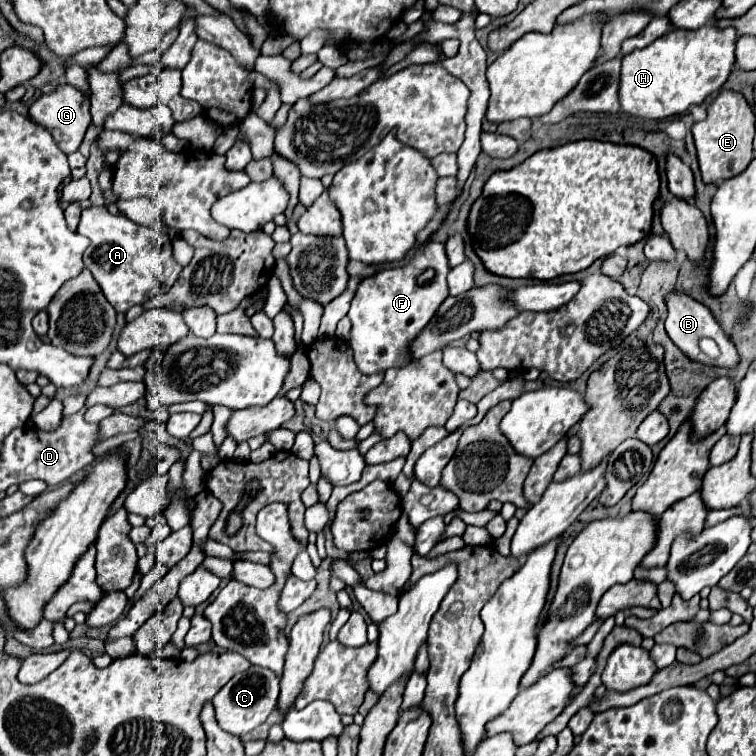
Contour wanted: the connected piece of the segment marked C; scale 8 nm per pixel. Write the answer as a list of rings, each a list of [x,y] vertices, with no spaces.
[[[250,666],[246,672],[236,674],[212,700],[216,722],[220,724],[220,728],[234,736],[242,736],[254,730],[256,726],[260,726],[278,704],[278,694],[280,694],[278,684],[280,678],[272,670],[260,666]]]

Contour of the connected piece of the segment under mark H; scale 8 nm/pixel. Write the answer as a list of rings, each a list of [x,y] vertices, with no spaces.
[[[708,24],[698,30],[670,30],[668,34],[654,40],[650,46],[624,56],[622,78],[620,78],[622,112],[648,120],[662,120],[686,112],[692,104],[702,104],[708,94],[722,88],[722,84],[728,80],[736,62],[736,54],[734,54],[736,40],[738,34],[734,28],[714,28],[712,24]]]

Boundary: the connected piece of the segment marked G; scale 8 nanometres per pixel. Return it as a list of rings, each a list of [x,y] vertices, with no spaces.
[[[62,82],[50,94],[42,94],[40,98],[34,100],[34,104],[30,106],[30,118],[34,122],[42,124],[46,130],[50,130],[50,134],[54,136],[54,140],[62,148],[62,152],[70,154],[70,152],[78,150],[78,146],[86,134],[86,128],[90,126],[90,100],[76,86]]]

